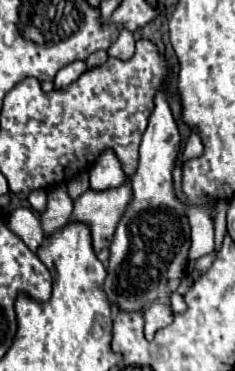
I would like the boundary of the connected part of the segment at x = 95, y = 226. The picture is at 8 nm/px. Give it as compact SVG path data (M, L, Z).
M127 178L117 188L87 190L85 194L81 194L75 200L71 220L79 220L79 222L85 222L91 226L95 252L99 252L111 244L117 222L123 216L131 198L133 198L133 190L131 190L131 182Z

